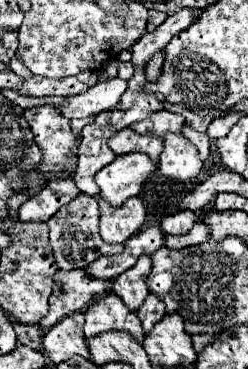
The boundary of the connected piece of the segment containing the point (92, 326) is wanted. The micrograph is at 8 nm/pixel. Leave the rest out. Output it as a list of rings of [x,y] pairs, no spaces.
[[[105,295],[101,301],[89,307],[89,311],[85,311],[83,331],[87,341],[105,331],[125,331],[139,343],[145,339],[137,313],[129,311],[117,295]]]

